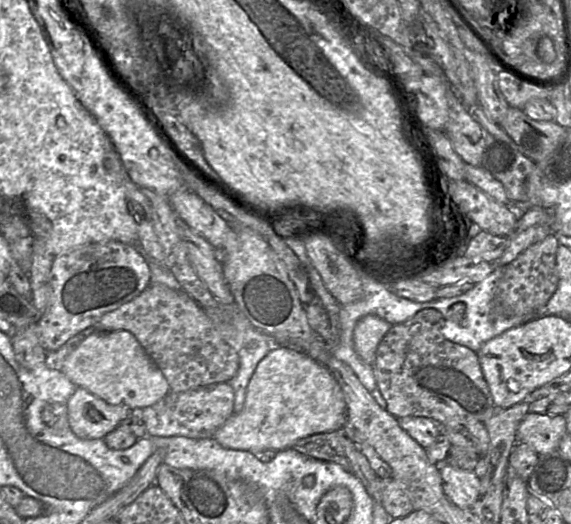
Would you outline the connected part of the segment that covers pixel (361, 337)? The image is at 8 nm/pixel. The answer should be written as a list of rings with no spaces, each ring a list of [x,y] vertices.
[[[373,314],[363,316],[356,323],[353,332],[354,349],[365,363],[374,364],[377,348],[391,327],[385,319]]]

